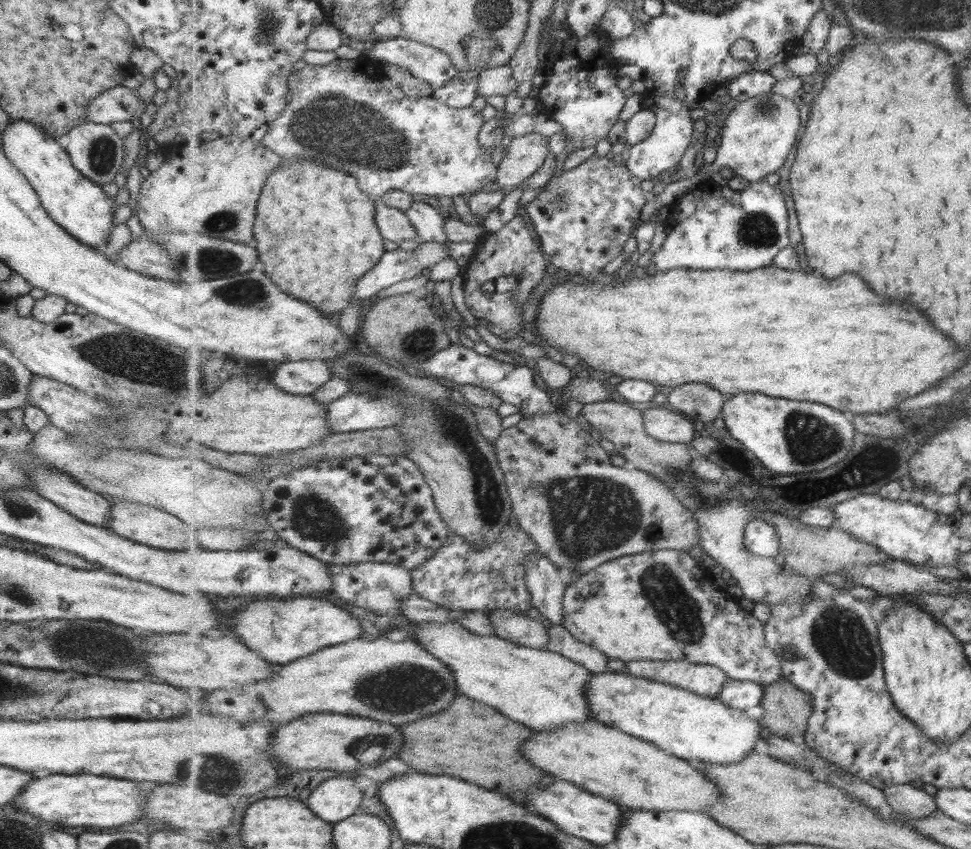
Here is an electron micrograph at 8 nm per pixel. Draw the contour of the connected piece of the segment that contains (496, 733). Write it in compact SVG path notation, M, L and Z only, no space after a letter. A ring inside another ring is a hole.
M463 694L454 700L450 706L451 710L445 709L441 713L433 714L431 718L421 718L419 722L409 722L399 726L407 738L407 746L398 756L411 764L415 771L423 774L445 775L451 774L455 778L466 780L467 782L479 782L479 786L487 787L489 790L505 794L519 803L526 801L528 790L531 784L546 787L547 784L553 784L557 778L549 775L545 770L541 770L534 763L529 762L529 758L522 753L521 744L526 744L525 740L531 738L535 732L523 722L515 722L507 715L501 714L495 707L487 703L476 701Z

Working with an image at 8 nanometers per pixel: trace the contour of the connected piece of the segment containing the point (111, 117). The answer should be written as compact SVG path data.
M121 85L105 90L88 104L86 120L100 125L129 121L133 116L127 112L123 98L134 96L135 92L133 90Z

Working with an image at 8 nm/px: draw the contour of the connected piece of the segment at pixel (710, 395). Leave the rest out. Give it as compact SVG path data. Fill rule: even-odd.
M683 384L667 396L675 410L694 422L713 422L722 414L727 396L707 384Z

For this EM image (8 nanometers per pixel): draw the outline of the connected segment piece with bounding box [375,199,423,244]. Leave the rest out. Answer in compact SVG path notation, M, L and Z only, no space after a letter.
M382 199L375 201L377 201L376 222L385 239L394 243L399 243L401 240L414 240L418 244L423 243L418 236L417 229L410 223L404 210L387 206Z

